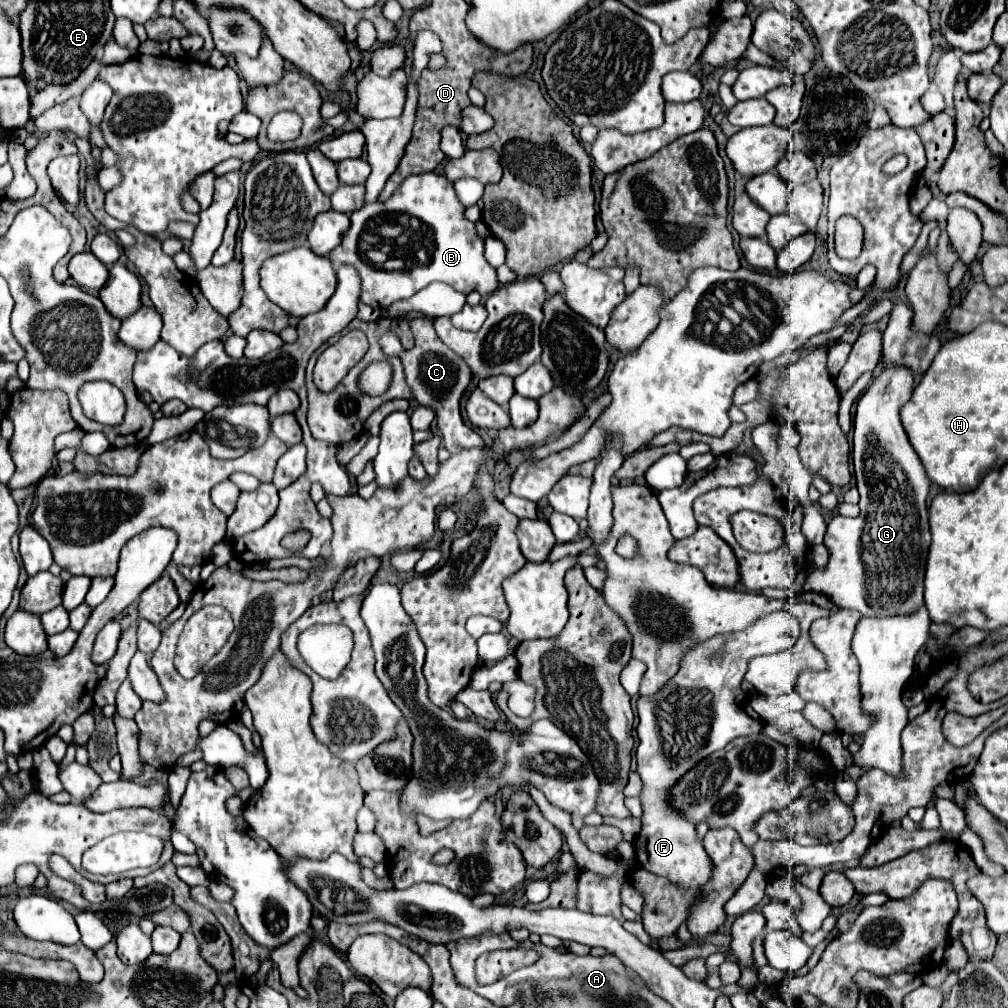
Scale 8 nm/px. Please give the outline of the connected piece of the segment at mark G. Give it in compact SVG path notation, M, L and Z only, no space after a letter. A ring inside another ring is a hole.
M880 366L872 384L860 394L854 418L854 470L860 492L860 516L834 516L828 524L824 546L830 552L828 566L814 570L806 580L804 590L826 594L838 608L858 610L862 616L894 616L914 612L924 604L924 568L930 548L928 508L926 496L930 480L924 476L924 466L908 444L906 432L900 424L900 406L906 404L914 390L914 372L908 366Z

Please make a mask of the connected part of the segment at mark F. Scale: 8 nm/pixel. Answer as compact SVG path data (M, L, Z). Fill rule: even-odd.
M770 612L740 632L718 634L692 646L680 658L678 674L668 680L660 692L638 700L640 724L636 732L640 744L636 750L636 762L638 774L644 782L640 794L644 816L642 832L634 840L634 850L642 868L666 876L680 886L706 884L712 866L702 848L702 840L696 836L696 826L682 820L682 816L670 808L666 802L666 790L680 780L680 774L688 772L688 768L698 764L704 756L724 748L738 736L750 736L762 730L762 718L752 710L748 694L740 690L748 660L760 654L782 652L790 648L798 636L800 626L790 612ZM714 652L724 654L724 658L710 658Z

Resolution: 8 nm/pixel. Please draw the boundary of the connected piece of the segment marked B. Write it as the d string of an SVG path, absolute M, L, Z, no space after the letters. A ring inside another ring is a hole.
M436 172L408 176L386 202L364 204L350 214L350 222L350 230L330 254L330 260L334 266L352 264L360 272L362 302L368 306L384 310L396 300L414 296L432 282L446 282L462 294L476 290L482 296L492 294L500 286L496 270L484 258L484 240L476 234L474 224L464 218L464 206L458 202L454 186L446 176ZM374 218L402 224L404 234L394 240L368 234L368 220Z

